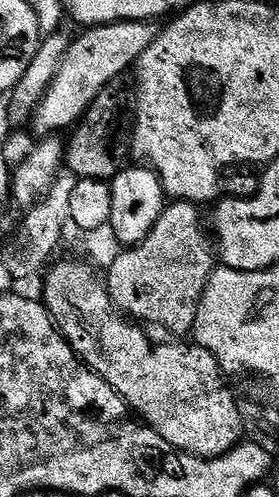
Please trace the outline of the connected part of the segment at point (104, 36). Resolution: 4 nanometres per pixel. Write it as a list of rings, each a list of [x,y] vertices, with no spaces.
[[[121,20],[118,24],[97,24],[89,27],[68,45],[68,55],[60,63],[58,74],[50,82],[46,94],[40,99],[30,117],[30,125],[37,137],[52,138],[63,128],[71,129],[83,120],[88,107],[106,87],[115,85],[124,71],[135,65],[136,59],[155,42],[158,28],[143,20]]]

